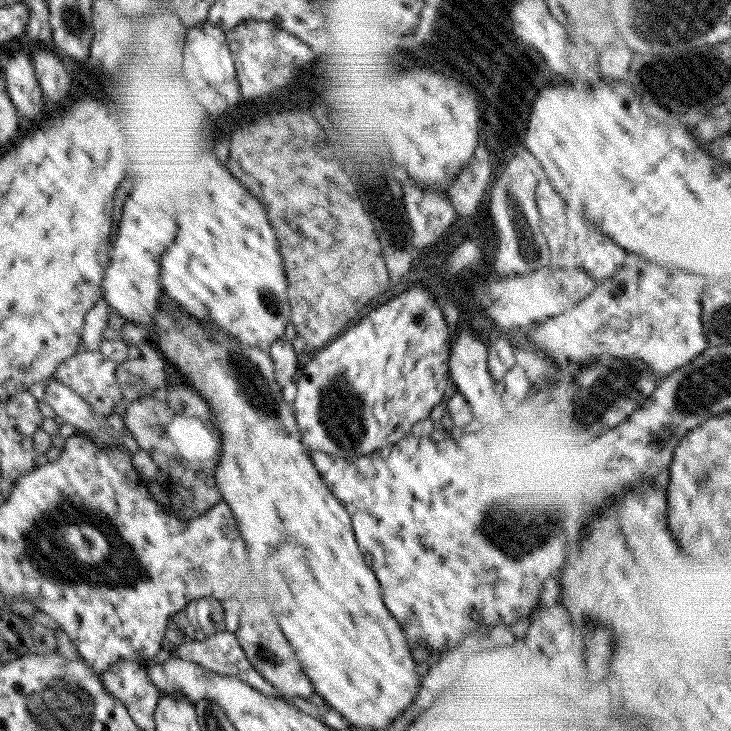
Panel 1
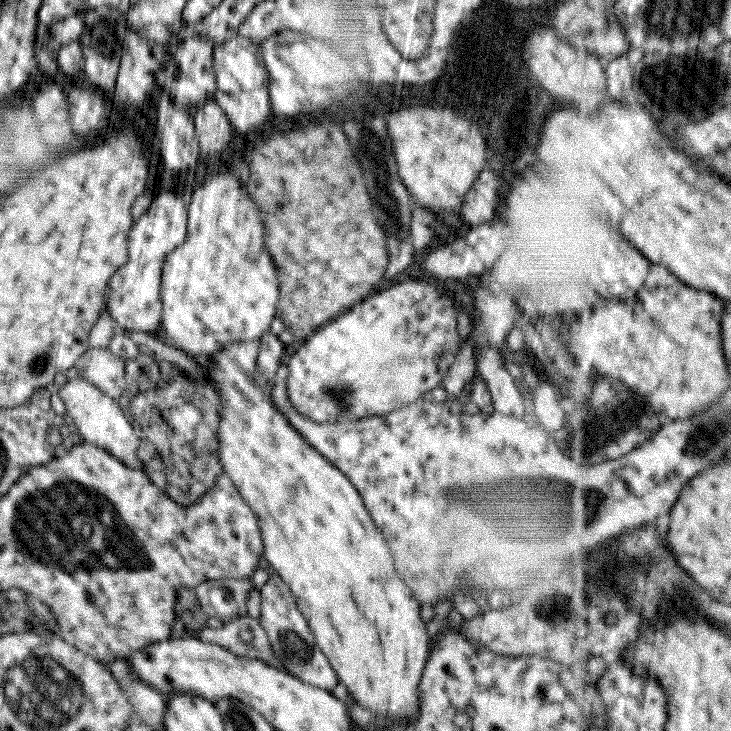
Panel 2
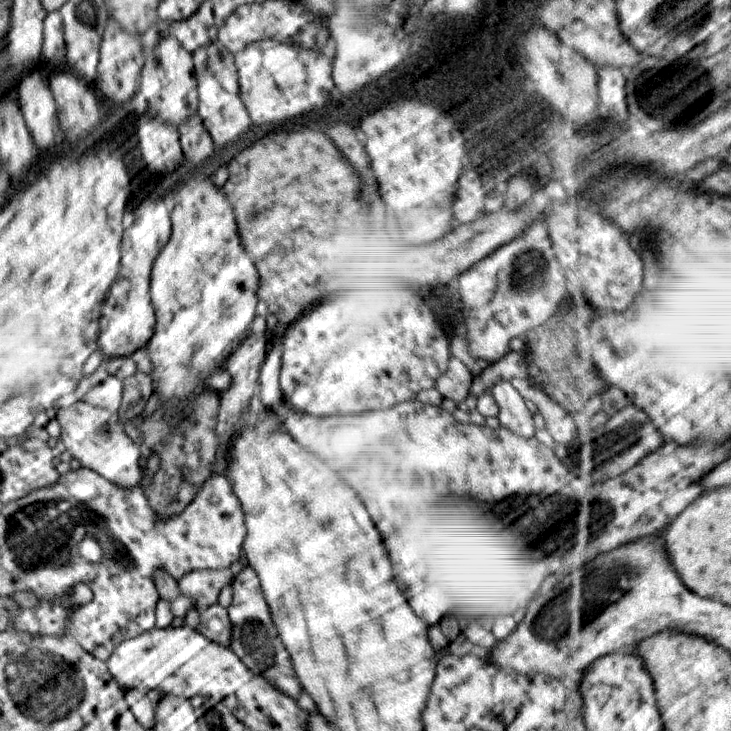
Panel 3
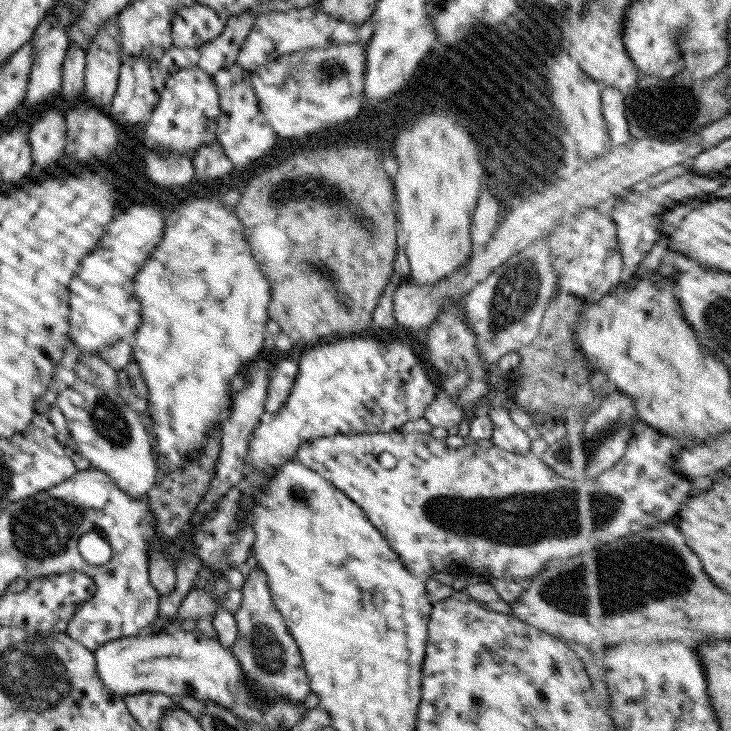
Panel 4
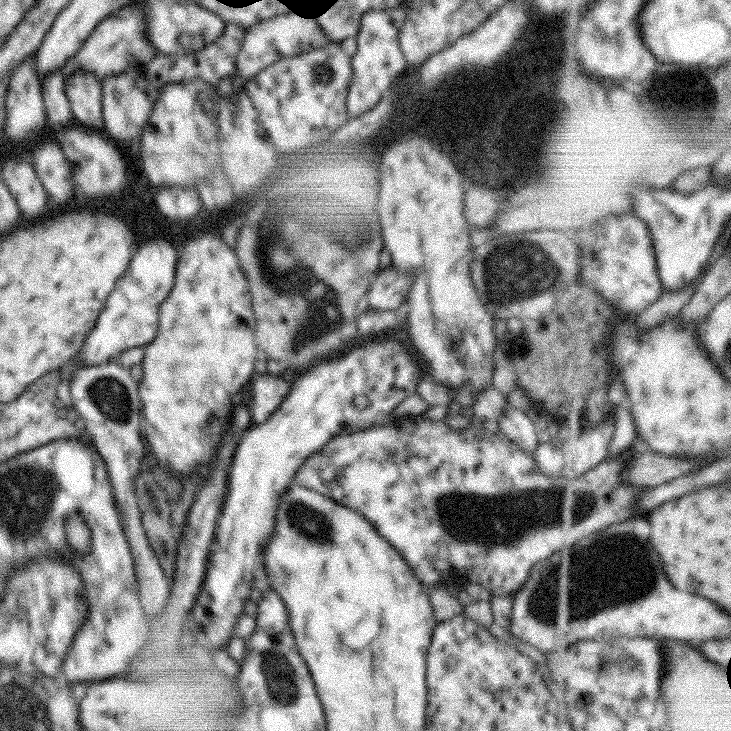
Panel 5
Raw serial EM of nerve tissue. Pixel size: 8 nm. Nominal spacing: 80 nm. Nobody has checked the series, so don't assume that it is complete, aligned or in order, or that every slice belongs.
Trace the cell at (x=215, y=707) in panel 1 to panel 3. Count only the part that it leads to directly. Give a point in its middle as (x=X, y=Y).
(x=219, y=730)

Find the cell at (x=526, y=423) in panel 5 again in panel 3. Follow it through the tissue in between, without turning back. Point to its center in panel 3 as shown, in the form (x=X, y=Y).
(x=514, y=414)

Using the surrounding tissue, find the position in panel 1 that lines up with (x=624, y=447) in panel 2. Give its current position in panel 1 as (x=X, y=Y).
(x=616, y=415)

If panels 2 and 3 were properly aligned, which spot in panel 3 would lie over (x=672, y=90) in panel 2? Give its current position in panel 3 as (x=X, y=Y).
(x=666, y=94)

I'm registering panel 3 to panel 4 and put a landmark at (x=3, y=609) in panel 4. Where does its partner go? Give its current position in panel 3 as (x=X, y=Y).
(x=9, y=616)

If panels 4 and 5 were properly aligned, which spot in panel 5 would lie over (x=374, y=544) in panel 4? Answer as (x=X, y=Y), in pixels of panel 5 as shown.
(x=382, y=561)

